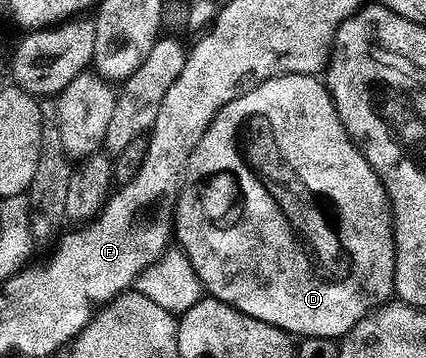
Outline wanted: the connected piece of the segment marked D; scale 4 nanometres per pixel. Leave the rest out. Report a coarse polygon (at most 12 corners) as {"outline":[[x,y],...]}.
{"outline":[[318,75],[214,116],[173,236],[206,295],[342,338],[391,201]]}

